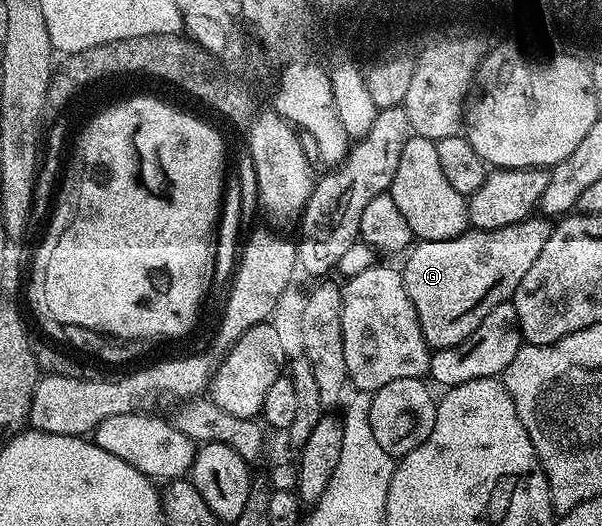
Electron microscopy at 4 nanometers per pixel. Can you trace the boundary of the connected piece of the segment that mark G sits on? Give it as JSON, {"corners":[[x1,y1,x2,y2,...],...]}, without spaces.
{"corners":[[533,215,518,223,510,223,510,227,497,229,469,228,462,235,445,241,420,241,407,250,403,258,402,272,404,286,410,295,410,303,414,303,414,311,418,315,418,323,429,350,435,351,454,347,462,343,475,329,494,311,494,307,503,301,511,301,518,283,526,276,526,271,538,259,542,247,546,247,546,239,550,239,553,231,551,224,543,221,545,218]]}

